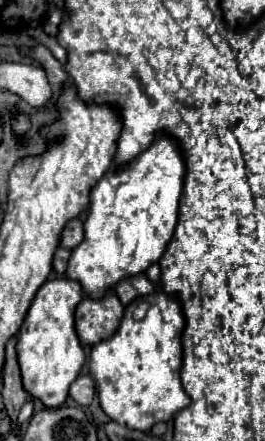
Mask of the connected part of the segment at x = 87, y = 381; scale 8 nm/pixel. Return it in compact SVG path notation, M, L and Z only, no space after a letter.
M81 375L77 377L73 383L71 383L71 391L69 395L81 403L81 405L89 405L93 401L93 395L95 395L95 381L93 377L89 375Z

